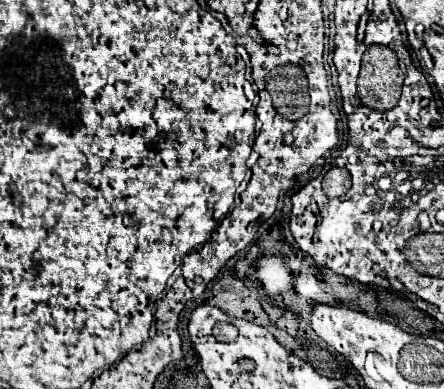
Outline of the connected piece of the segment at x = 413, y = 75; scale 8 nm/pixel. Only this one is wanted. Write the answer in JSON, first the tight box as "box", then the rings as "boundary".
{"box":[404,64,427,83],"boundary":[[[409,64],[406,66],[404,83],[427,83],[427,81],[421,70]]]}

